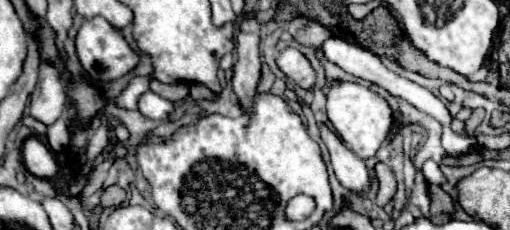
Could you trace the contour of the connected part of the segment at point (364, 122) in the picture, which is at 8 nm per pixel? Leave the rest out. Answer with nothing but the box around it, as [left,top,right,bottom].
[328,82,392,160]

